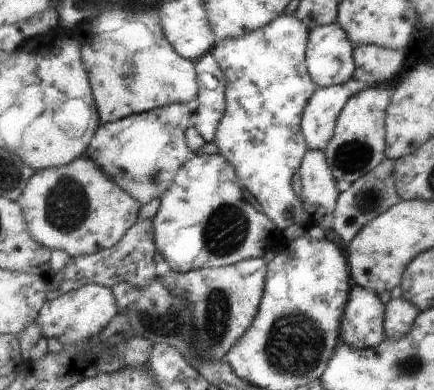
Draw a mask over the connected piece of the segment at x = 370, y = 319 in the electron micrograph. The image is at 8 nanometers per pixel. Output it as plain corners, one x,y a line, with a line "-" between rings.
354,284
352,300
348,305
347,314
343,320
342,343
350,348
366,351
371,348
378,348
386,342
387,336
387,305
381,296
362,285

